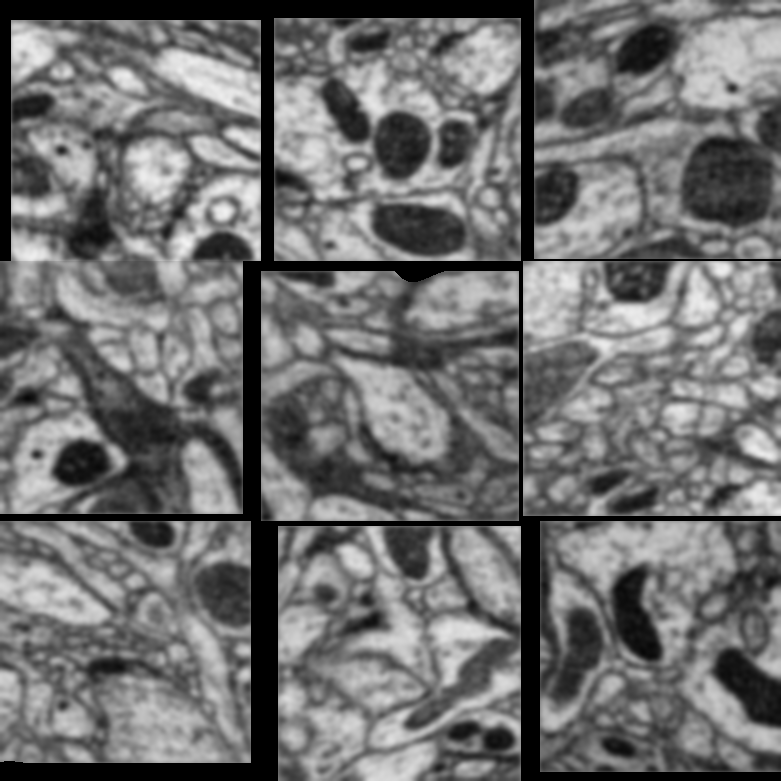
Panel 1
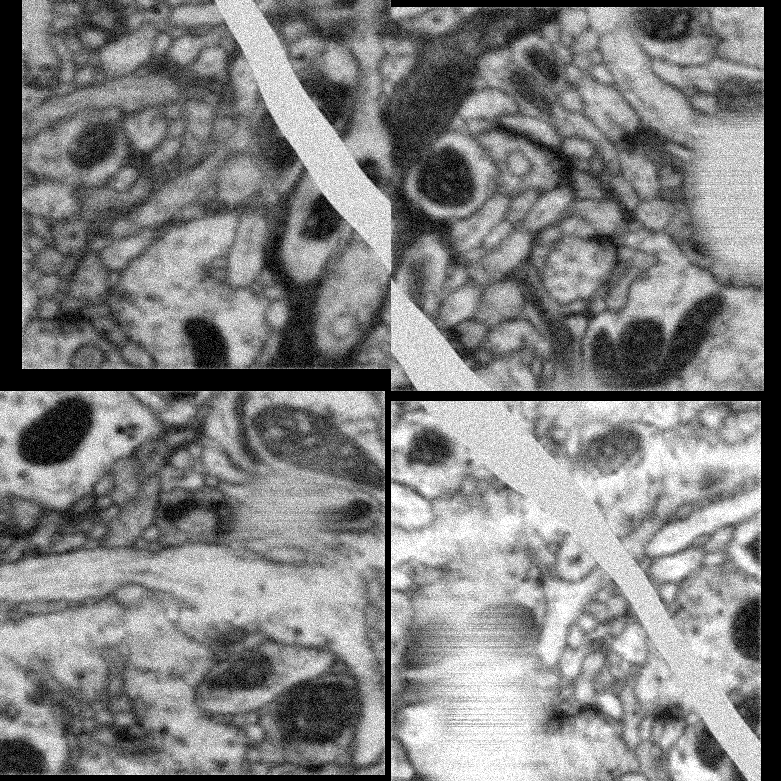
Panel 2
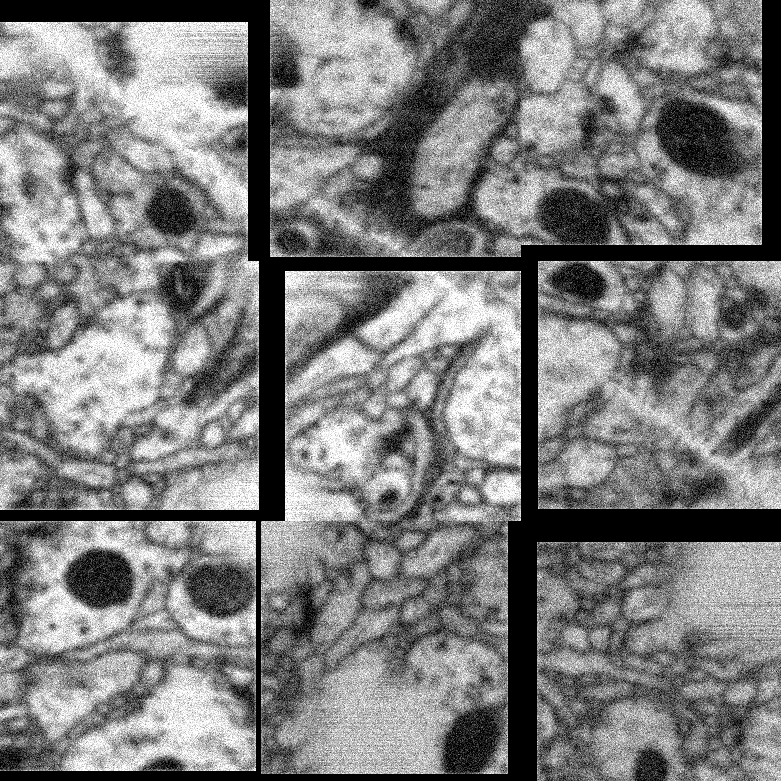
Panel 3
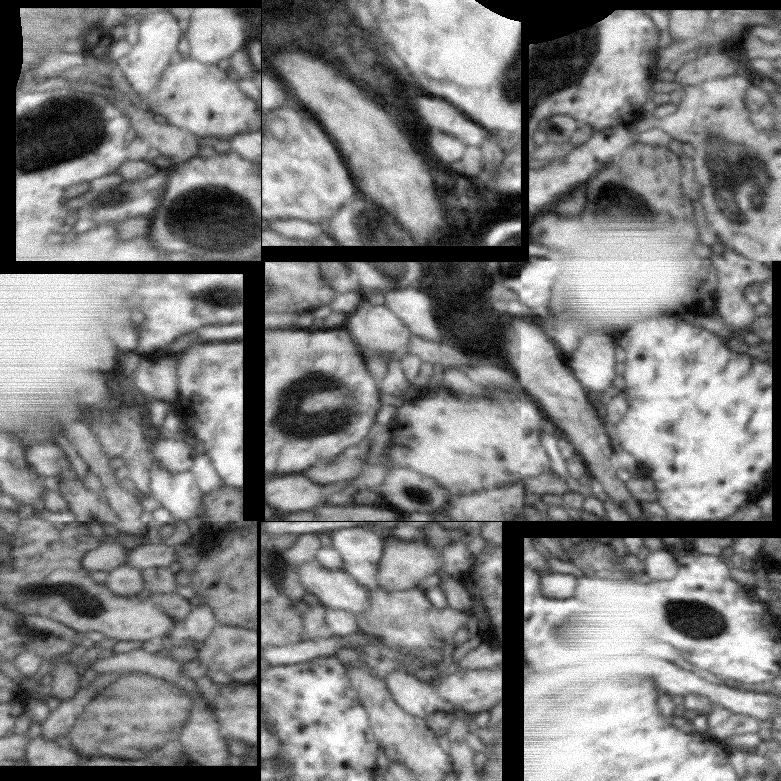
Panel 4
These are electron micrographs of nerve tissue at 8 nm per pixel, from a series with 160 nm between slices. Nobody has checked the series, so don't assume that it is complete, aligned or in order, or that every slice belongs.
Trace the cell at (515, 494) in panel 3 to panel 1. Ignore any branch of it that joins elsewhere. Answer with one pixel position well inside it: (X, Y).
(369, 774)

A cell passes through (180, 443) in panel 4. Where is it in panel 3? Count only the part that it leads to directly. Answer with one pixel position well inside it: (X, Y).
(609, 423)

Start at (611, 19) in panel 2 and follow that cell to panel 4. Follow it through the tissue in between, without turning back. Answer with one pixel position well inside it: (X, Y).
(159, 39)

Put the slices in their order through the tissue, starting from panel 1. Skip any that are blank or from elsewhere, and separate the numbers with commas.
1, 2, 4, 3

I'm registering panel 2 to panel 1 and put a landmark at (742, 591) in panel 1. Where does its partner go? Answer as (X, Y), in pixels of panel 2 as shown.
(88, 336)

